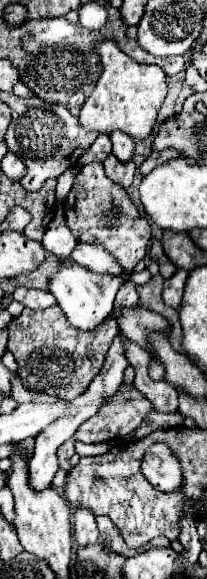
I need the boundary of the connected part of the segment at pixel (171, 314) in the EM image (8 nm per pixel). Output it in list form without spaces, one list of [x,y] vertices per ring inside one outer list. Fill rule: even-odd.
[[[155,275],[151,279],[151,283],[147,285],[139,285],[139,305],[145,307],[145,309],[151,309],[163,317],[167,317],[173,327],[177,327],[177,337],[181,337],[181,329],[177,325],[177,311],[169,305],[165,305],[163,297],[161,297],[161,291],[163,291],[163,277],[161,275]]]

